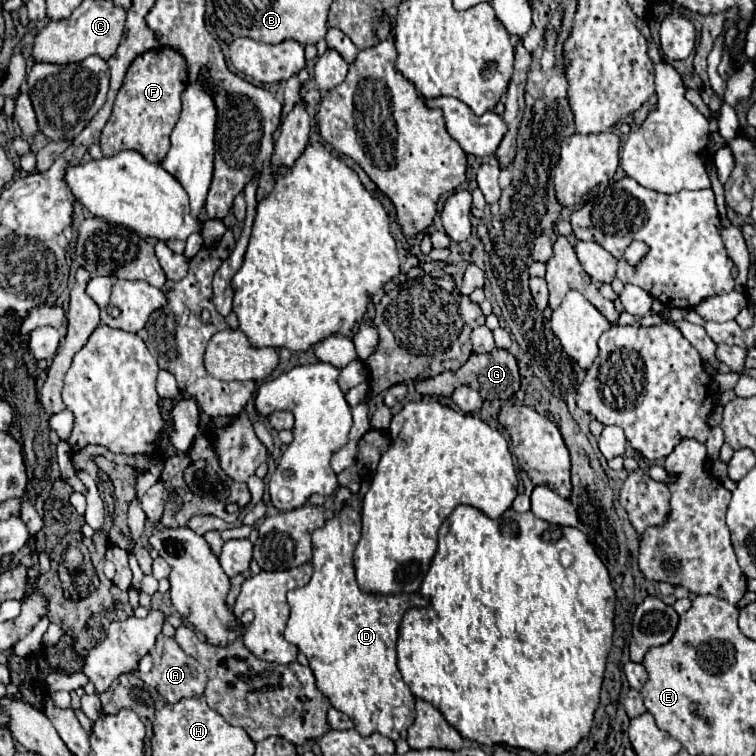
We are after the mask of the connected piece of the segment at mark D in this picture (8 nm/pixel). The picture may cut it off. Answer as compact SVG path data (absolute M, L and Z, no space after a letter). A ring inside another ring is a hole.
M344 506L334 518L330 518L324 528L312 532L312 548L314 548L314 574L312 580L304 588L296 588L288 592L290 604L290 620L284 630L284 638L294 644L302 654L306 654L310 668L316 676L318 688L328 696L334 708L348 714L362 736L370 736L372 732L380 732L390 740L406 738L406 730L412 724L412 706L414 696L410 688L404 684L398 668L396 668L396 636L398 626L406 610L414 606L426 606L426 600L420 594L370 594L364 592L354 574L352 554L354 546L360 538L360 512L352 506Z

